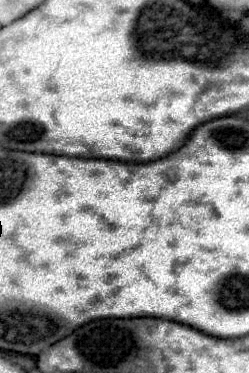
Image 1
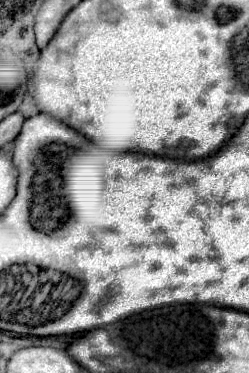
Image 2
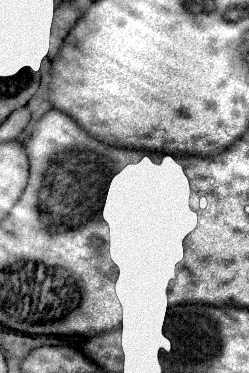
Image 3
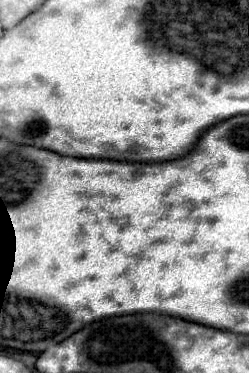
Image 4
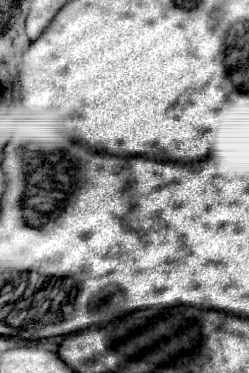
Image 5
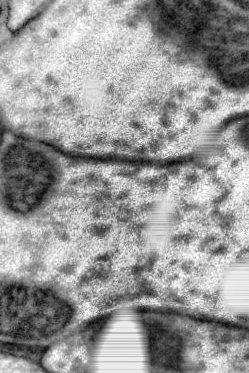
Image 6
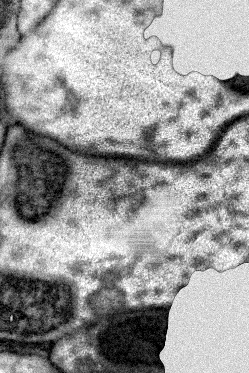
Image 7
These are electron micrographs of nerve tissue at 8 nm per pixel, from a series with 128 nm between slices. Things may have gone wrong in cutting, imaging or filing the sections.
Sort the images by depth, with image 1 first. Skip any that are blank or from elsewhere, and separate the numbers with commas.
1, 4, 6, 7, 5, 2, 3

